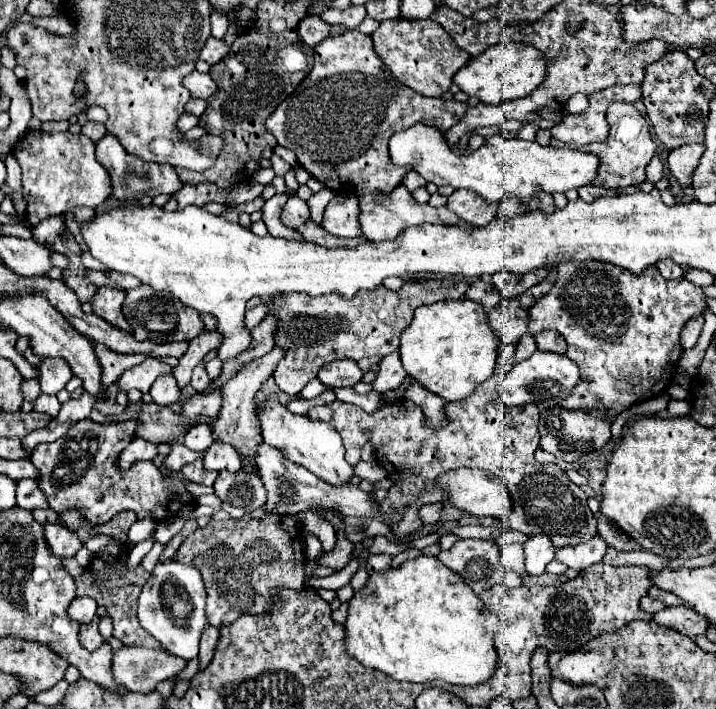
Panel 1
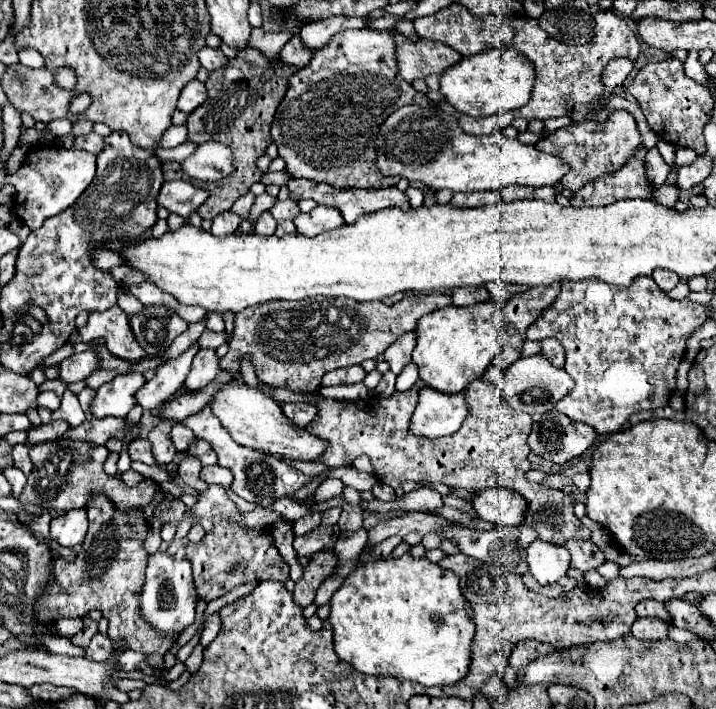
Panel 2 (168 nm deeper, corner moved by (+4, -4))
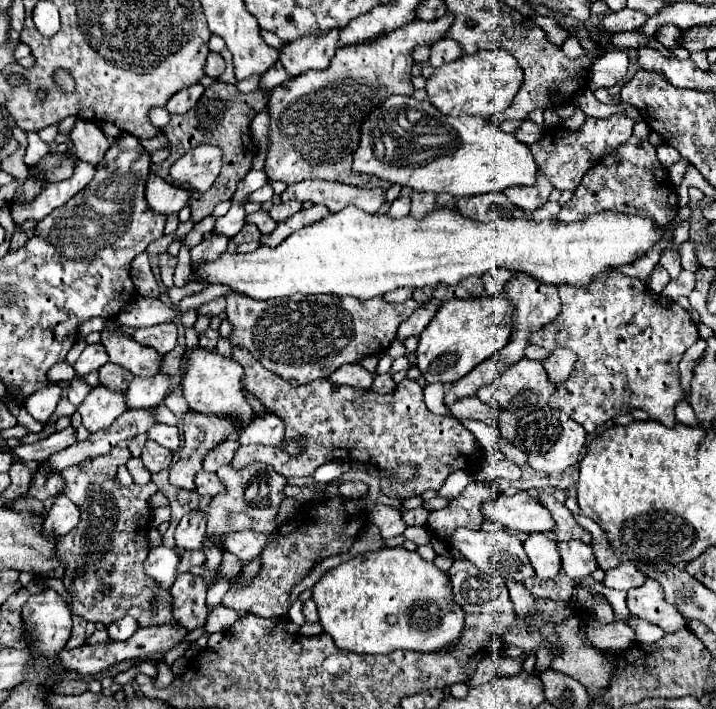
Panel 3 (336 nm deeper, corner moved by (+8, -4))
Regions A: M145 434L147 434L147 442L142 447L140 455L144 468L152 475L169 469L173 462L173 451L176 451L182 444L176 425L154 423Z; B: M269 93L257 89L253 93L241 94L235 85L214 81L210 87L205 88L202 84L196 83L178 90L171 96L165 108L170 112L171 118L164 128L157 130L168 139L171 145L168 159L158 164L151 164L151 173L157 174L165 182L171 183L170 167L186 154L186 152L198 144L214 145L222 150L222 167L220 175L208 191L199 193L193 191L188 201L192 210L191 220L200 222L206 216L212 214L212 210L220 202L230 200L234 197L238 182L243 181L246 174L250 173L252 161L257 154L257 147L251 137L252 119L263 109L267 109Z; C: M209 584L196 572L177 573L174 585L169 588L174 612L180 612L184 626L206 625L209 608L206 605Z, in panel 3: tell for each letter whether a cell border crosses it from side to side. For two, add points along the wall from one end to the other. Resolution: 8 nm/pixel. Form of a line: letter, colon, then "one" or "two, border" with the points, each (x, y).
A: two, border (147, 439), (153, 439), (172, 451)
B: two, border (205, 88), (197, 102), (184, 113), (174, 113), (171, 115)
C: one

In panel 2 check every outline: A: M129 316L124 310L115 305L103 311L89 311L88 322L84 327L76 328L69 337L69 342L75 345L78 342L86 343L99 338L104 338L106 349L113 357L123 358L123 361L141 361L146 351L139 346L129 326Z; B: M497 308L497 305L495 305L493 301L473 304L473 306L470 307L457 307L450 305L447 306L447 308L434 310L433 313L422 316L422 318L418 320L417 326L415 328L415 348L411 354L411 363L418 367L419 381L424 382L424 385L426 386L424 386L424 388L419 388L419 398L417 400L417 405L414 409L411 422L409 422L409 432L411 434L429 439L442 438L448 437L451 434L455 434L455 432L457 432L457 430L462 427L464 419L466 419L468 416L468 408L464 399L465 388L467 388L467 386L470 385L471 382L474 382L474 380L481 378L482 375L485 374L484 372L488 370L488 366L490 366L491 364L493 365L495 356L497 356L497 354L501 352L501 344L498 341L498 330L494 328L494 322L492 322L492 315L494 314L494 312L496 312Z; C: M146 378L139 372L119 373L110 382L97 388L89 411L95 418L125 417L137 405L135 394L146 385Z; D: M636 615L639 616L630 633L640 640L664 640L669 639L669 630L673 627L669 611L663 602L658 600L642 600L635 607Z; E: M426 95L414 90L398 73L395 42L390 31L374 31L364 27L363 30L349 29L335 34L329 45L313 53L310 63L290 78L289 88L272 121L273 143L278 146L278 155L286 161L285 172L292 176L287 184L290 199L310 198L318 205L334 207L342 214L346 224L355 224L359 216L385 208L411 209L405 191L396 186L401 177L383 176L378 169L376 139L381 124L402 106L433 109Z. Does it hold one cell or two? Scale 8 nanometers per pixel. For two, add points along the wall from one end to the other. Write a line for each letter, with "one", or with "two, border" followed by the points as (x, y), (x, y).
A: one
B: two, border (426, 386), (443, 393), (463, 391)
C: one
D: two, border (639, 617), (654, 616), (669, 620)
E: two, border (292, 179), (294, 177), (313, 179), (317, 182), (341, 188), (395, 186)

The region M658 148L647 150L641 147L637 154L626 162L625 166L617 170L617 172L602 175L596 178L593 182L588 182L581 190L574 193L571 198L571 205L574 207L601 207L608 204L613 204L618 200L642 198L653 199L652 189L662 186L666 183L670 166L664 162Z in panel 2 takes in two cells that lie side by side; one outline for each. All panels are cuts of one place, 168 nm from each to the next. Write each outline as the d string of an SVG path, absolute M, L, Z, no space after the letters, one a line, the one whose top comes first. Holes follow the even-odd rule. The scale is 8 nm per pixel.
M641 147L637 154L617 172L602 175L593 182L588 182L581 190L574 193L571 205L574 207L601 207L622 199L636 197L653 199L653 187L646 176L646 152L647 149Z
M651 148L645 154L645 169L646 176L649 179L653 188L662 186L666 183L668 173L670 173L670 166L664 162L658 148Z

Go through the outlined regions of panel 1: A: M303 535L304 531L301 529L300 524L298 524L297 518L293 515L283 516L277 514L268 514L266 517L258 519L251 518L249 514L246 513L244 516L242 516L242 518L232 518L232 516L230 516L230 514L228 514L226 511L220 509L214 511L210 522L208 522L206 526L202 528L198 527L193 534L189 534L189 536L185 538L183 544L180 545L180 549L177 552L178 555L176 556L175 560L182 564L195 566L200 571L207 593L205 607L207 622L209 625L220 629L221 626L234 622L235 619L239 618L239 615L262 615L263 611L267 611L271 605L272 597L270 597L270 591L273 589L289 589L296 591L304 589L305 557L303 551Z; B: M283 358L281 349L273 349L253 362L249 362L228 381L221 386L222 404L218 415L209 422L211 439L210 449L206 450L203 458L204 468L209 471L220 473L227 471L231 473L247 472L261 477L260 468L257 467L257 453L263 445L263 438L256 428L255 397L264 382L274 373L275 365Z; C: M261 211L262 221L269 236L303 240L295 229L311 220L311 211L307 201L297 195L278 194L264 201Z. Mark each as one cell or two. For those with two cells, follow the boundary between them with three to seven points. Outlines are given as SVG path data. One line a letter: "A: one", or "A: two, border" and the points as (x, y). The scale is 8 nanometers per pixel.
A: one
B: two, border (213, 443), (218, 442), (231, 445), (241, 460), (241, 471)
C: two, border (288, 196), (281, 208), (279, 219), (285, 225), (294, 229)

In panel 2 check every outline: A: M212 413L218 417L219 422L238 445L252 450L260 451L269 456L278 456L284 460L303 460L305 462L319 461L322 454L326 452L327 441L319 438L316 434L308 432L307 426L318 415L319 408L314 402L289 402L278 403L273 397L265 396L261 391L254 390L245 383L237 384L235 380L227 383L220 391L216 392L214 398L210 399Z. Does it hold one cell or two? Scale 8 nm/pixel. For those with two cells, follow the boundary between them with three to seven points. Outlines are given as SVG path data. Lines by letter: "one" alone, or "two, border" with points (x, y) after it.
A: two, border (281, 403), (281, 411), (296, 425), (306, 428)

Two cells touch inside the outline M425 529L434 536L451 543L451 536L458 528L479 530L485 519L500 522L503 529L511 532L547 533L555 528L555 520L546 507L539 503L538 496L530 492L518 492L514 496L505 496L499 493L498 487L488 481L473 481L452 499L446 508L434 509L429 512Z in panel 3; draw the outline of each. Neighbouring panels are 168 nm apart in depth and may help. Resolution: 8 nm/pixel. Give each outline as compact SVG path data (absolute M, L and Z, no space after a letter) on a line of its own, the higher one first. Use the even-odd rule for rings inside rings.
M473 481L452 499L446 508L434 509L428 514L428 519L426 520L425 529L429 531L434 536L438 536L440 539L444 539L448 544L451 543L451 536L453 532L458 530L458 528L468 528L471 530L479 530L482 523L485 521L485 516L483 514L483 504L494 500L499 495L498 487L496 487L492 482L488 481Z
M518 492L514 496L499 495L483 504L485 519L500 522L503 529L511 532L547 533L555 528L555 520L538 496L530 492Z

